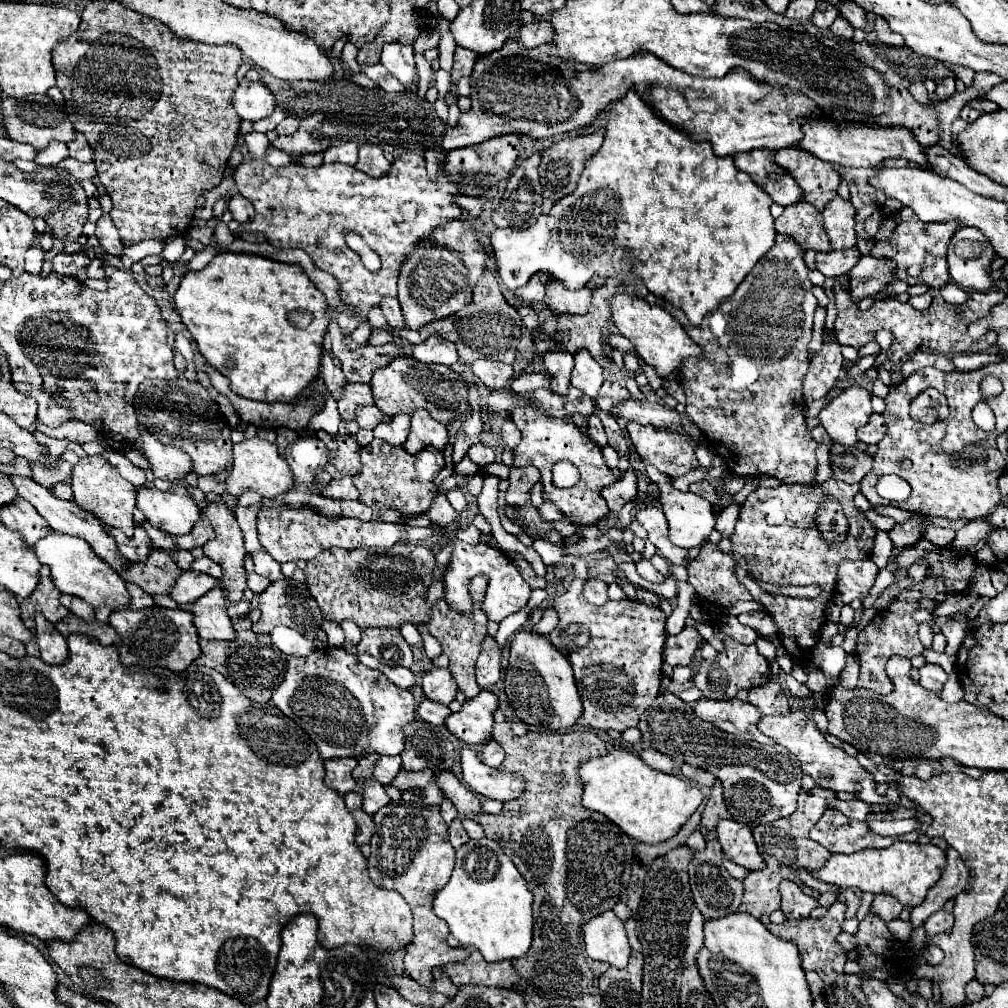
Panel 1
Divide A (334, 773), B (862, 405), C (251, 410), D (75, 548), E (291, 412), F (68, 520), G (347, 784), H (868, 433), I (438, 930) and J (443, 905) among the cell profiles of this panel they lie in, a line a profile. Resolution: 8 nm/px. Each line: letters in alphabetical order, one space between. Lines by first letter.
A G
B
C E
D
F
H
I
J

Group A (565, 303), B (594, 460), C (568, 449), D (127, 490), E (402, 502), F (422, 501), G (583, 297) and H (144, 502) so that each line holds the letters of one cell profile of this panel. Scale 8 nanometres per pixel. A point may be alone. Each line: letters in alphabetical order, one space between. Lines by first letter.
A G
B C
D
E F
H

